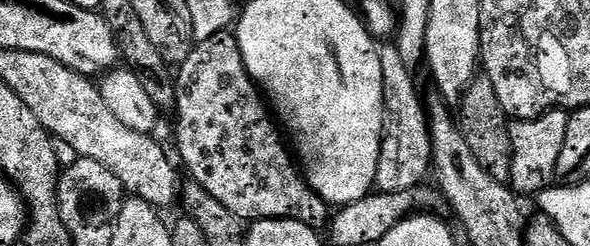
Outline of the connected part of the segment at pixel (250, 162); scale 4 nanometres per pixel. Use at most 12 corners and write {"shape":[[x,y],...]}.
{"shape":[[235,35],[179,65],[181,165],[241,221],[325,227]]}

